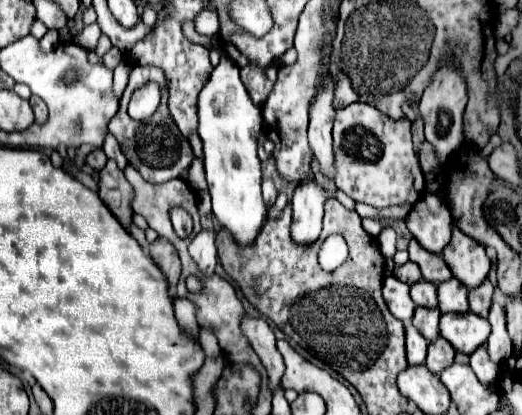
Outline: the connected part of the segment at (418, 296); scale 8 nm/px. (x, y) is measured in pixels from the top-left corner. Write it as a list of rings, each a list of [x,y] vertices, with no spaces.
[[[421,279],[417,285],[411,285],[411,299],[419,307],[437,307],[437,287]]]

